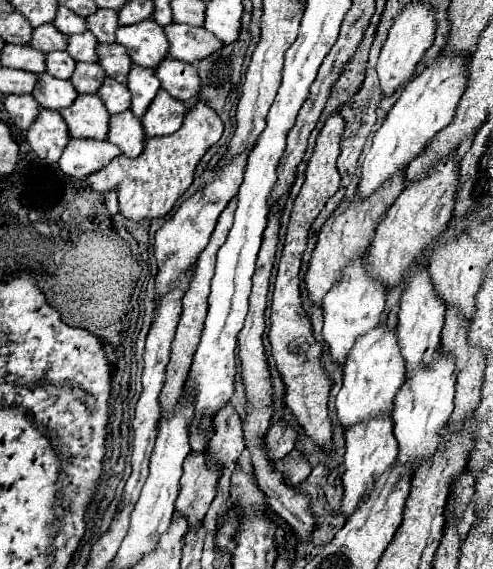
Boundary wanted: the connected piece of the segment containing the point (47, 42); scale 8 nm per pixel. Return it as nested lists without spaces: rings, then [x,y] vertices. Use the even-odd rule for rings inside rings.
[[[42,24],[32,30],[30,44],[32,48],[40,52],[52,52],[52,50],[66,50],[66,36],[62,36],[52,24]]]

